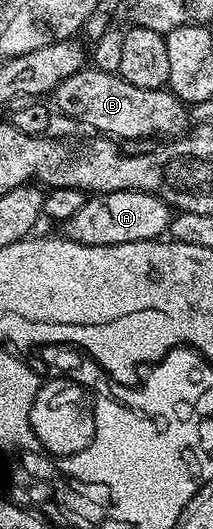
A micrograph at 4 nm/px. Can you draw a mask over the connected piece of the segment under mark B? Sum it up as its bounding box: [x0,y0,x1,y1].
[50,66,189,142]

